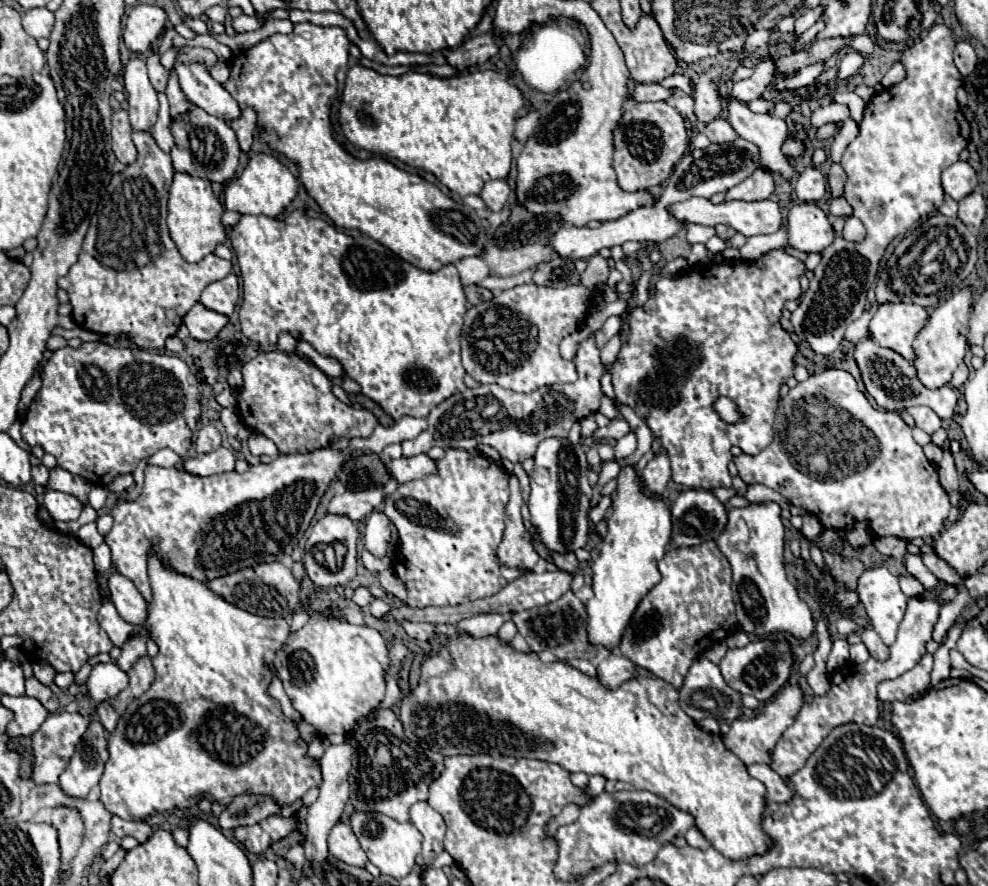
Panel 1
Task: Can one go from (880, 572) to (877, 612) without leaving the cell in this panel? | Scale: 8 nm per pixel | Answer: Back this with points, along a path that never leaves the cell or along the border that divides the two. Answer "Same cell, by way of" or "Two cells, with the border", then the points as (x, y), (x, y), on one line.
Same cell, by way of (878, 592)

